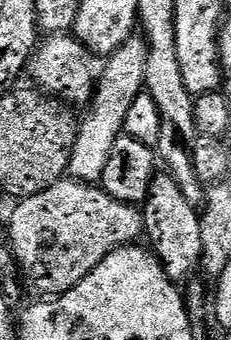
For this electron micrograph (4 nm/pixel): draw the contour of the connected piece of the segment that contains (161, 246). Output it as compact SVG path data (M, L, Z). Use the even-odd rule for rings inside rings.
M161 174L154 179L149 199L143 205L145 232L157 239L155 255L174 282L188 281L193 271L200 269L203 242L201 241L201 212L198 205L188 200L172 174Z

